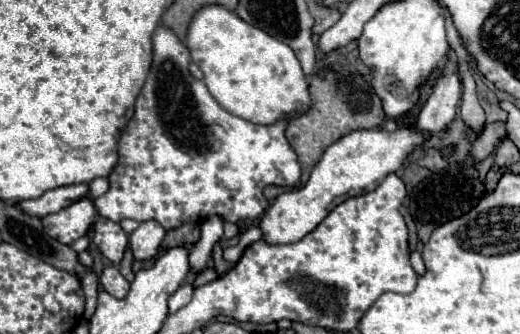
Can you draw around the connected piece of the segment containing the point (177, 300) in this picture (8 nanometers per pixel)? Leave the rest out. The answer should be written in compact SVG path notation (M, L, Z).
M183 284L171 298L169 298L169 310L177 312L179 308L183 308L187 302L191 302L193 296L193 286L191 284Z

